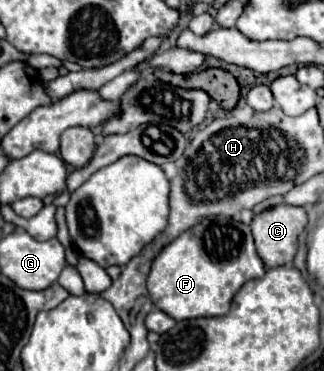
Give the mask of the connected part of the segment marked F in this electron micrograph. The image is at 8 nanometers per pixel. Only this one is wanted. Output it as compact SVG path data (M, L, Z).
M218 215L184 231L154 259L148 275L152 303L176 321L198 317L220 317L230 311L232 297L250 279L262 277L264 263L256 253L250 227Z

